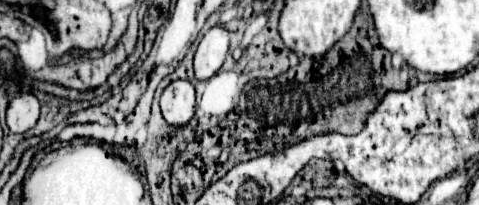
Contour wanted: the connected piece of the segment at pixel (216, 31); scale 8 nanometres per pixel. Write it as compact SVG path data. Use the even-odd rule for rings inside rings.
M214 26L204 34L204 38L200 40L198 50L194 54L196 78L206 80L222 68L222 64L228 56L228 44L230 44L230 32L222 26Z

